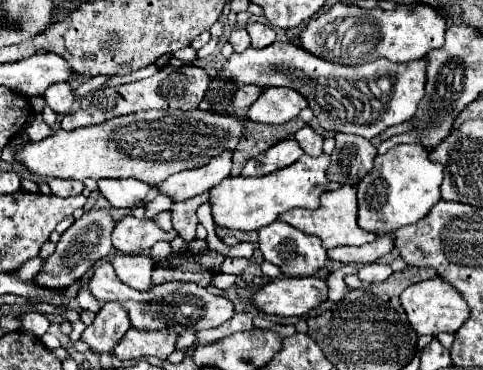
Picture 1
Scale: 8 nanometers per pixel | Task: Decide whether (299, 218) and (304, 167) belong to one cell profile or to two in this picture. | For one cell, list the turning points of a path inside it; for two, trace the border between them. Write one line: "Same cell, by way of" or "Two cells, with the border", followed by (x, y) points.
Two cells, with the border (277, 220), (277, 218), (281, 214), (284, 214), (289, 210), (294, 210), (295, 208), (314, 209), (314, 207), (318, 207), (321, 196), (326, 191)

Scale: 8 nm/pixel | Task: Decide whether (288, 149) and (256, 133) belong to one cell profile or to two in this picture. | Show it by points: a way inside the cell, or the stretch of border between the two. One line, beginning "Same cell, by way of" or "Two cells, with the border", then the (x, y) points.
Two cells, with the border (242, 175), (243, 168), (249, 160), (266, 152), (271, 146), (292, 137)

